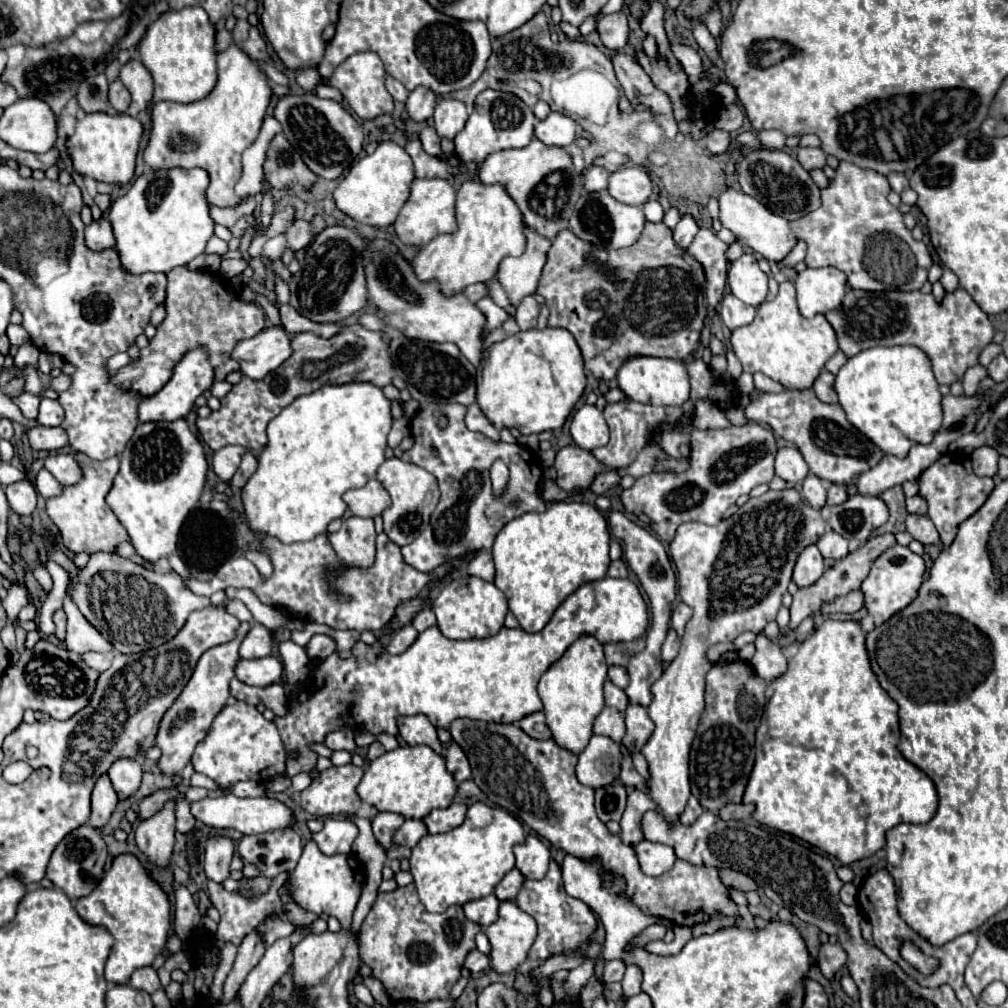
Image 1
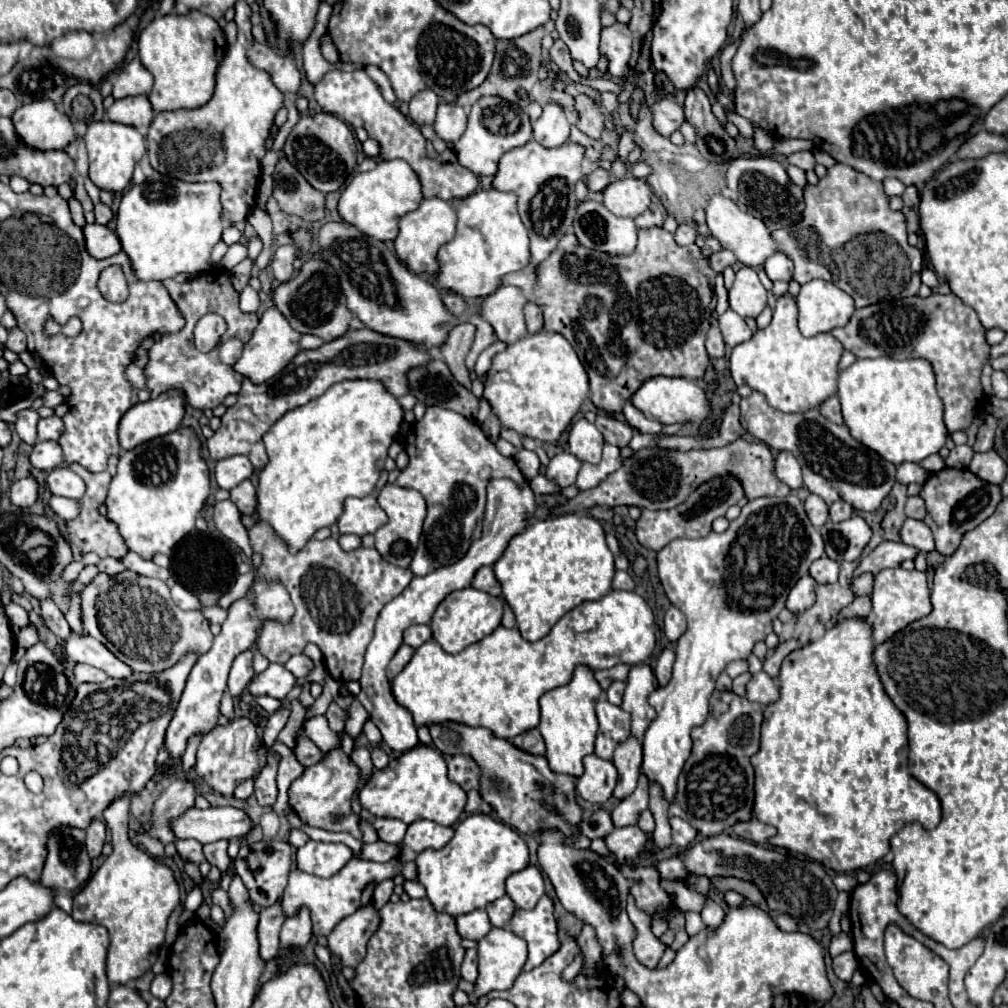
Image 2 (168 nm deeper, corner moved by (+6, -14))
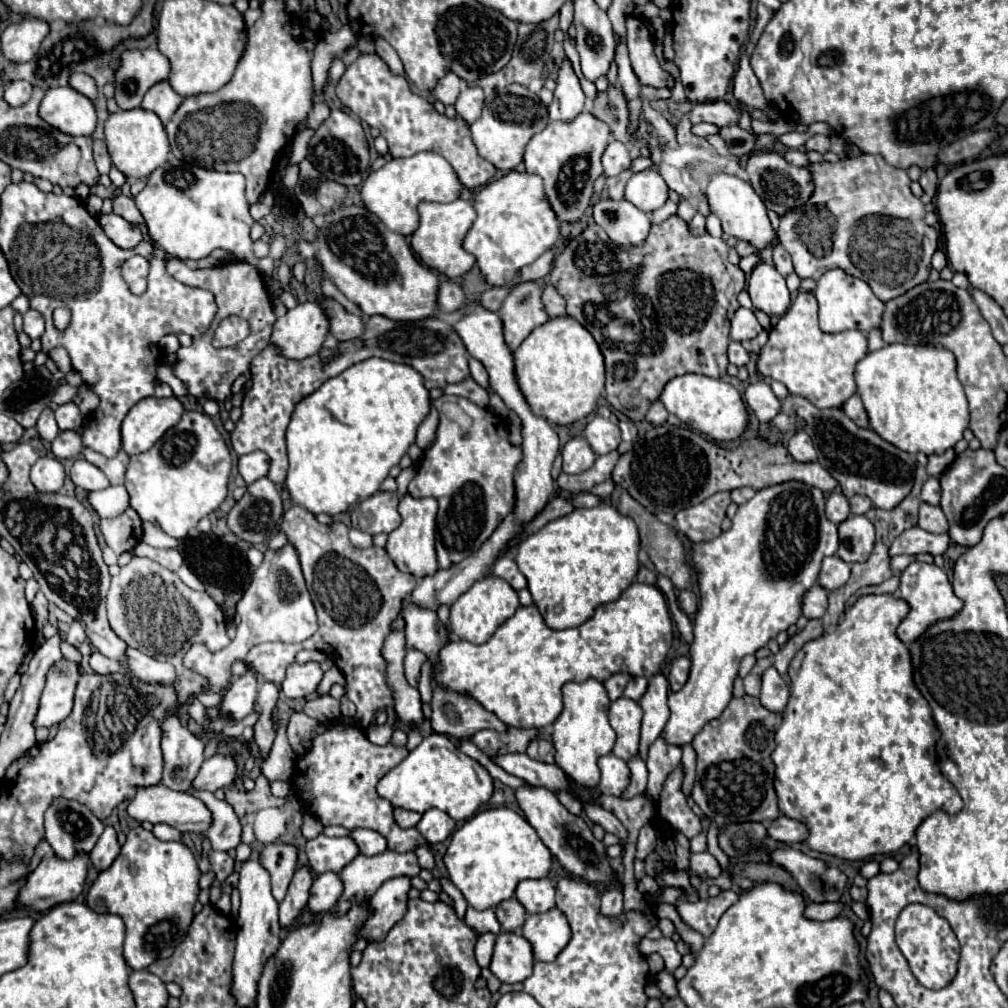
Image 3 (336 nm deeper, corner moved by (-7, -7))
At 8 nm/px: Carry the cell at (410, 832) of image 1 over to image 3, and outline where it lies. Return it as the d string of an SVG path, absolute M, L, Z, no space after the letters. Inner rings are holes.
M356 829L350 833L350 837L358 843L360 853L364 853L364 855L378 855L388 849L386 839L372 829Z

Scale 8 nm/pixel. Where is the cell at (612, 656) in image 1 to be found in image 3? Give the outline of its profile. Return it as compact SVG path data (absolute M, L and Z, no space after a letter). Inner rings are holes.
M614 673L610 679L604 681L604 687L606 687L606 691L608 691L610 701L622 697L622 689L626 687L626 683L628 683L630 679L632 679L632 677L630 677L628 673Z

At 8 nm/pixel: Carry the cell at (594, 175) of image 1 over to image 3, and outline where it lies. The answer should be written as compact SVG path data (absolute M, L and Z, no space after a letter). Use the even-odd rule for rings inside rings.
M612 141L602 155L602 165L604 165L606 177L614 177L614 175L622 173L624 169L630 167L630 163L632 163L632 159L628 155L628 149L620 141Z

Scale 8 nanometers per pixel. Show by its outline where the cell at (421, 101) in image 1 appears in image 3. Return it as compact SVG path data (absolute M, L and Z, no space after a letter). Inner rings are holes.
M448 73L446 77L442 77L432 91L434 99L442 101L444 105L454 105L458 93L460 93L460 79L454 77L454 73Z

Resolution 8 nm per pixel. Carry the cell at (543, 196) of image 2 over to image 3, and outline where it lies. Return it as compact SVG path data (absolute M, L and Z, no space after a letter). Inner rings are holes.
M588 111L580 113L572 123L552 121L542 133L536 133L524 149L526 173L536 173L544 179L546 199L556 213L560 225L570 225L582 219L592 199L592 185L602 175L600 157L610 141L610 129L604 121L592 117Z

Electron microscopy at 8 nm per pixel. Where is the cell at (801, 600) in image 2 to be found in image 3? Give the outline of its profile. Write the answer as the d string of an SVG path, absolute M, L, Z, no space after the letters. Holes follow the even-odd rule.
M812 585L806 595L802 597L802 615L806 619L818 619L824 615L828 607L828 593L822 585Z

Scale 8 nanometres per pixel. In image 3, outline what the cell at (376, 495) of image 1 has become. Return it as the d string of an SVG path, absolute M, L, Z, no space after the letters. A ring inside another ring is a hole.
M378 491L372 497L358 503L352 511L352 527L364 533L390 533L394 531L402 517L398 513L398 495L388 491Z

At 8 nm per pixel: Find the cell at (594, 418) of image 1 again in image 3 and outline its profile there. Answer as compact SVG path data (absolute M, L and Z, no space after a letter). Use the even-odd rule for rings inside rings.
M596 415L584 429L584 439L596 455L606 455L620 445L620 429L610 419Z

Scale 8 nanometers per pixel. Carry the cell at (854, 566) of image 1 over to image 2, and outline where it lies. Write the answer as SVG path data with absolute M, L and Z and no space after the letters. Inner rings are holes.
M885 540L869 556L861 558L861 564L855 570L855 576L863 574L863 572L877 574L885 568L899 568L903 560L915 560L917 554L919 554L919 550L913 548L913 546L907 546L903 542Z

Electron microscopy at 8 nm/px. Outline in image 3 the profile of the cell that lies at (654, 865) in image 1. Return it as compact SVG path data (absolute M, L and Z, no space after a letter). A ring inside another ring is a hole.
M702 851L702 853L690 853L688 873L696 875L700 879L712 879L712 877L718 877L722 873L722 869L708 851Z

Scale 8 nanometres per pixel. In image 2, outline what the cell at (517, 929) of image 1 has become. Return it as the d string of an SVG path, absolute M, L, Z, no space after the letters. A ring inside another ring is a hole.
M491 928L491 932L477 944L477 952L479 952L479 978L475 982L475 992L469 994L473 1004L491 990L509 990L513 986L515 978L519 976L527 960L527 944L523 938L519 938L507 928Z

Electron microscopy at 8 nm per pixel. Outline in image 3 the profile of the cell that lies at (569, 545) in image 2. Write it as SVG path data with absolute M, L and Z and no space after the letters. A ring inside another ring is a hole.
M600 503L592 509L574 509L566 517L554 519L540 531L522 539L514 553L514 561L528 581L534 605L544 617L544 623L550 629L568 629L582 625L588 617L592 617L598 605L620 597L620 593L634 581L638 573L638 549L640 539L636 523L630 517L620 515L612 505Z

